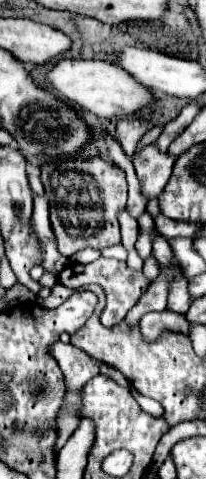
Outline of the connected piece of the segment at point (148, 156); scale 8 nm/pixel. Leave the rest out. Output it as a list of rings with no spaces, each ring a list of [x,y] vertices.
[[[154,145],[144,147],[138,155],[132,157],[136,175],[140,181],[140,191],[148,201],[160,197],[160,193],[164,191],[164,187],[172,175],[174,161],[176,161],[176,157],[172,157],[168,153],[160,153]]]

